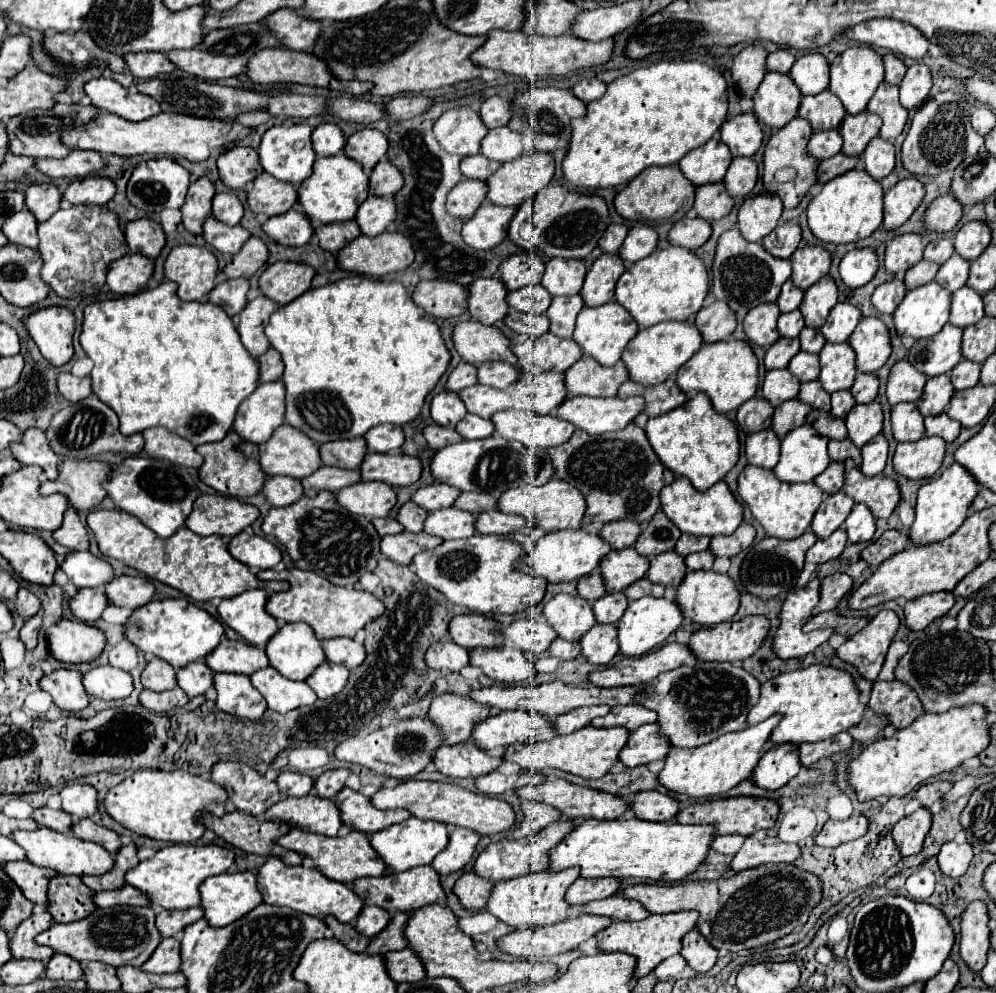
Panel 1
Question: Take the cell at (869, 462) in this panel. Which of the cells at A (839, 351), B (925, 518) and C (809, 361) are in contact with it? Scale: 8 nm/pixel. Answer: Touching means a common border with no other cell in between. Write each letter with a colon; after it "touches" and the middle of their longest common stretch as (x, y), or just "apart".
A: apart
B: apart
C: apart

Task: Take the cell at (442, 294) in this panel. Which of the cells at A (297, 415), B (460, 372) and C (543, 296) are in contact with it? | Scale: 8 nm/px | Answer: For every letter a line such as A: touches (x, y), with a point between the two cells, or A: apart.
A: touches (422, 308)
B: apart
C: apart

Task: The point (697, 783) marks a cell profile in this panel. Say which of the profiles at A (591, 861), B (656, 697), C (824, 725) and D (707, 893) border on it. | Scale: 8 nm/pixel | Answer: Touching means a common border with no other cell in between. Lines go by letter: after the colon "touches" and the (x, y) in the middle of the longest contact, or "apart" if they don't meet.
A: apart
B: touches (709, 741)
C: touches (765, 719)
D: apart

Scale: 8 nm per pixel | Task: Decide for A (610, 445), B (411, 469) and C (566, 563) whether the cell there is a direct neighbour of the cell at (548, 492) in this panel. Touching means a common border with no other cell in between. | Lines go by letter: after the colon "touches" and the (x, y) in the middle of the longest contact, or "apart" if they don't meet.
A: touches (578, 491)
B: apart
C: touches (564, 529)

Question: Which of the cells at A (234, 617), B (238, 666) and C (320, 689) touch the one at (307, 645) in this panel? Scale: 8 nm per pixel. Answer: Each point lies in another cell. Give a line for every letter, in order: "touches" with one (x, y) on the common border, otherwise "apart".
A: touches (272, 636)
B: touches (267, 656)
C: touches (315, 669)

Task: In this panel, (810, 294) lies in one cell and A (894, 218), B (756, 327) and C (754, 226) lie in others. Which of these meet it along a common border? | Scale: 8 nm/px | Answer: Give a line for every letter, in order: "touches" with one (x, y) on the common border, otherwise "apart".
A: apart
B: apart
C: apart

